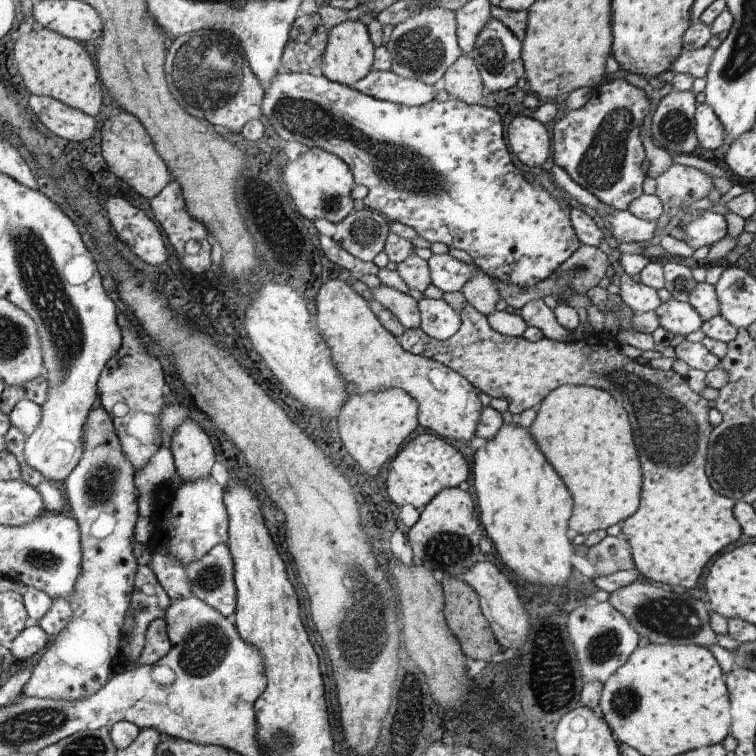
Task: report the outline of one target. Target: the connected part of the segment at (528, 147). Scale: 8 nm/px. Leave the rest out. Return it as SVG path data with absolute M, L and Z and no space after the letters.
M526 116L512 118L508 126L508 142L518 163L526 169L541 166L550 158L550 134L546 125Z

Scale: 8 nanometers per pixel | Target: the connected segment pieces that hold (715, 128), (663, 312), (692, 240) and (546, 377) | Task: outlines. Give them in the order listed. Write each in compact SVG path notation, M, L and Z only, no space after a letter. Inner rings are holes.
M708 102L697 105L694 126L699 147L717 153L724 144L724 126Z
M671 298L666 302L661 302L655 312L660 326L675 335L687 336L703 325L702 317L689 302L678 302Z
M704 212L696 220L688 222L683 230L683 242L694 250L702 246L712 246L727 236L726 217L714 212Z
M469 304L462 308L459 315L461 318L460 328L458 329L458 332L456 332L454 336L448 338L448 340L436 340L435 338L428 336L428 334L426 334L421 327L418 327L415 329L406 329L406 332L404 332L402 336L398 337L400 346L404 347L404 350L411 351L412 354L422 355L426 358L436 359L438 362L444 363L444 366L455 370L458 374L461 374L464 378L467 378L472 383L472 386L475 386L479 392L485 392L492 398L504 398L504 400L508 401L509 410L515 417L520 415L521 412L524 412L524 410L528 410L528 408L532 408L532 406L540 404L544 398L548 396L548 394L562 385L576 384L576 386L592 386L594 388L608 391L610 395L615 393L614 391L618 391L620 393L620 396L623 398L623 407L626 409L626 412L628 412L630 417L632 434L634 434L634 442L636 442L636 446L638 448L638 458L640 458L643 474L643 485L638 510L636 510L630 518L627 518L622 522L621 535L624 536L626 540L628 540L628 544L630 544L630 554L632 554L635 568L638 572L640 572L640 574L642 574L642 577L646 578L646 580L650 580L650 582L658 585L664 585L667 588L670 588L671 586L684 586L686 589L694 588L694 586L698 584L698 580L700 580L700 576L702 576L704 568L708 566L708 562L710 562L716 554L720 554L726 546L729 544L734 544L734 542L738 542L738 540L740 540L740 536L742 536L742 526L740 526L740 522L738 522L738 520L736 520L736 516L734 516L734 505L736 504L736 501L716 492L716 490L710 486L708 476L705 472L707 461L706 455L708 454L708 439L713 431L713 426L709 421L710 408L708 407L708 400L698 395L697 392L694 392L690 386L688 386L686 378L675 372L673 369L668 371L654 369L649 364L640 364L635 359L631 359L630 357L624 355L624 353L620 351L620 345L618 344L616 337L606 333L605 331L601 334L588 334L587 337L584 337L579 341L555 341L544 337L538 342L530 342L523 336L510 337L500 334L500 332L496 331L488 322L487 316L480 314L480 312Z

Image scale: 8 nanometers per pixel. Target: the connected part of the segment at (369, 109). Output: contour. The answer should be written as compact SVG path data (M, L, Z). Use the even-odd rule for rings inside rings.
M280 73L272 82L268 83L266 97L263 99L262 115L264 115L276 134L286 141L298 141L306 144L309 148L320 147L328 150L342 158L351 167L352 174L355 174L356 184L362 184L368 188L368 194L363 199L363 204L368 209L382 213L389 222L396 221L414 228L418 236L422 236L428 242L444 242L446 246L467 252L471 260L478 265L478 268L488 276L496 280L502 280L506 284L514 286L533 286L544 280L555 272L556 268L565 260L568 260L580 246L580 238L576 236L574 224L570 224L571 214L566 200L557 201L538 182L526 182L526 178L518 172L518 168L512 164L512 157L508 152L508 146L504 146L504 127L497 110L482 105L470 105L462 100L450 98L446 102L439 102L435 99L424 106L407 107L390 101L383 101L374 98L372 95L364 94L353 87L332 82L324 75L315 76L311 73Z

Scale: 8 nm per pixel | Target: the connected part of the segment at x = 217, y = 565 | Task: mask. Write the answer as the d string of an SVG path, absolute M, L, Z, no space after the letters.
M227 543L214 546L204 558L185 566L192 584L192 596L201 598L224 618L234 618L238 604L235 586L235 560Z

